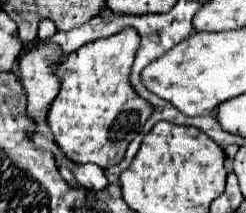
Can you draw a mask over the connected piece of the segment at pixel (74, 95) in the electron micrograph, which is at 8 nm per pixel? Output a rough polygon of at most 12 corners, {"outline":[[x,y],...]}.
{"outline":[[134,29],[70,53],[46,123],[108,169],[152,113],[132,93]]}

